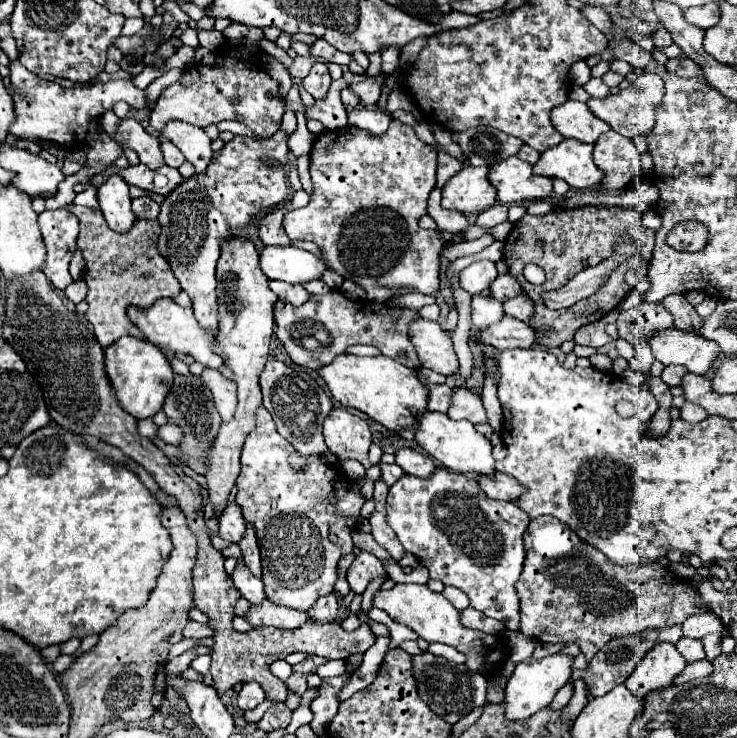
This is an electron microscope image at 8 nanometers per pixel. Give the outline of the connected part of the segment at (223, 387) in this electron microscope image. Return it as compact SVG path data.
M205 370L201 374L201 378L207 382L207 388L211 388L215 408L219 410L223 422L231 420L235 414L235 408L237 408L237 386L235 386L235 382L227 380L217 370Z

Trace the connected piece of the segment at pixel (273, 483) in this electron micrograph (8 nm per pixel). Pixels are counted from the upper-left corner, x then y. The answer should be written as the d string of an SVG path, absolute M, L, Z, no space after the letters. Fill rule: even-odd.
M261 406L257 410L257 428L251 432L251 438L247 438L241 454L241 474L237 478L237 496L235 504L243 510L245 522L255 526L259 548L261 548L261 566L263 566L263 584L265 584L265 596L273 604L283 604L287 608L295 610L309 610L319 596L331 594L335 580L337 580L337 562L343 554L353 552L353 540L351 532L357 526L359 510L363 506L361 492L353 488L349 478L335 466L325 466L319 462L319 458L307 456L309 464L305 472L295 472L287 458L293 454L295 448L287 444L275 430L275 424L271 420L271 414L265 412ZM329 534L337 534L337 544L329 542Z

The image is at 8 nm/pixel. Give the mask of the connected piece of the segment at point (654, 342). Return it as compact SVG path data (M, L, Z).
M673 326L653 332L647 342L659 362L681 364L693 374L705 374L721 354L715 342Z

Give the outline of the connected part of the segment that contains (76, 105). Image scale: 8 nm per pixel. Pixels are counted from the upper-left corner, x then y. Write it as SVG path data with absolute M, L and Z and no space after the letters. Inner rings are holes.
M11 62L11 84L9 84L9 94L13 98L13 110L15 110L15 122L11 124L9 132L13 136L29 136L29 138L39 138L45 142L55 142L55 144L85 144L87 132L89 132L89 122L93 118L103 116L107 110L113 108L115 102L125 100L133 108L145 106L145 94L143 90L135 88L133 82L127 80L109 80L109 82L99 82L95 80L87 88L61 88L57 82L47 82L31 74L21 62Z

